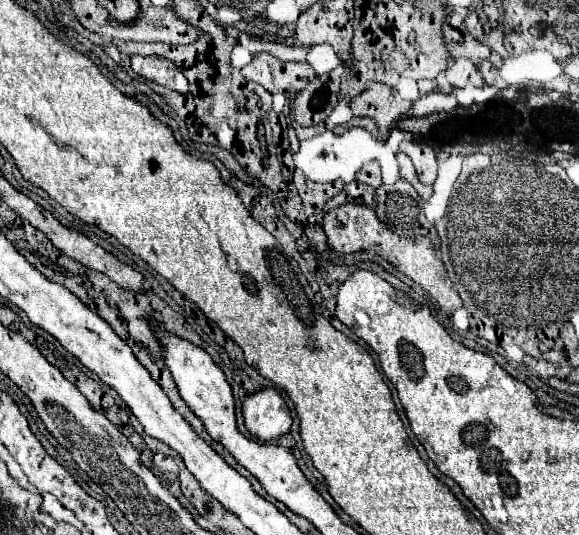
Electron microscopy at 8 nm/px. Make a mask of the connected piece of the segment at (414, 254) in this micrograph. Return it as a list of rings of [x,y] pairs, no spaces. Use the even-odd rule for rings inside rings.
[[[344,203],[332,211],[328,211],[322,219],[324,233],[328,237],[328,247],[336,251],[338,255],[346,253],[356,253],[356,251],[374,251],[382,259],[386,259],[390,265],[394,265],[400,273],[410,277],[414,283],[418,283],[430,297],[434,297],[444,313],[450,317],[456,309],[462,307],[462,299],[446,275],[446,267],[440,261],[440,257],[434,251],[434,245],[426,237],[416,237],[416,239],[406,239],[394,235],[382,221],[378,221],[376,213],[364,205],[356,203]]]

